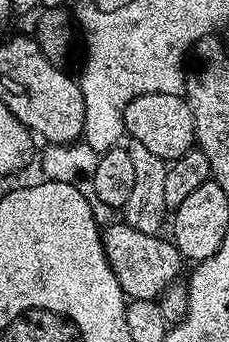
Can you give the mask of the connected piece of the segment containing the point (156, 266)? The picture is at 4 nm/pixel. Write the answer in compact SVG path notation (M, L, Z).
M126 222L111 224L102 229L103 253L121 286L124 296L131 300L158 301L169 285L180 279L181 257L174 243L162 235L141 234Z

